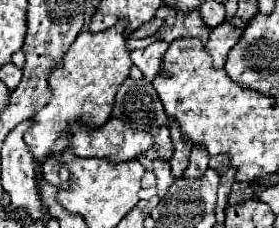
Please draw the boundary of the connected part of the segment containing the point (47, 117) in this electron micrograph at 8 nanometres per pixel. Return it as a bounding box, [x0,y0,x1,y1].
[24,19,132,161]

